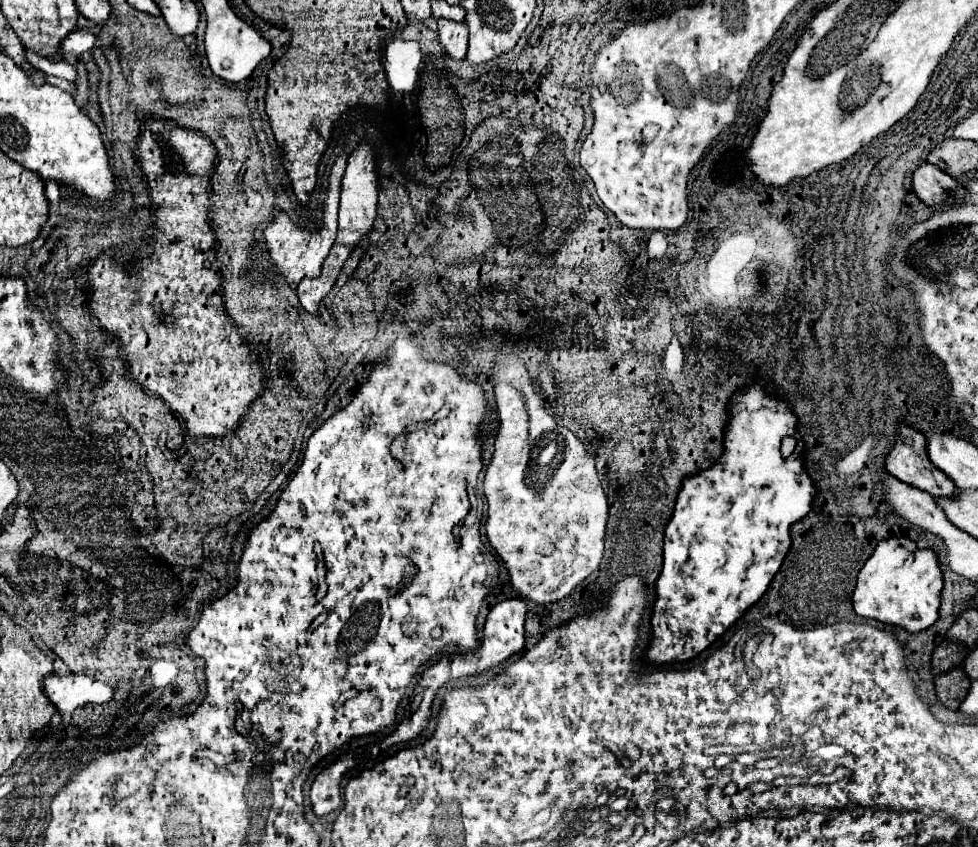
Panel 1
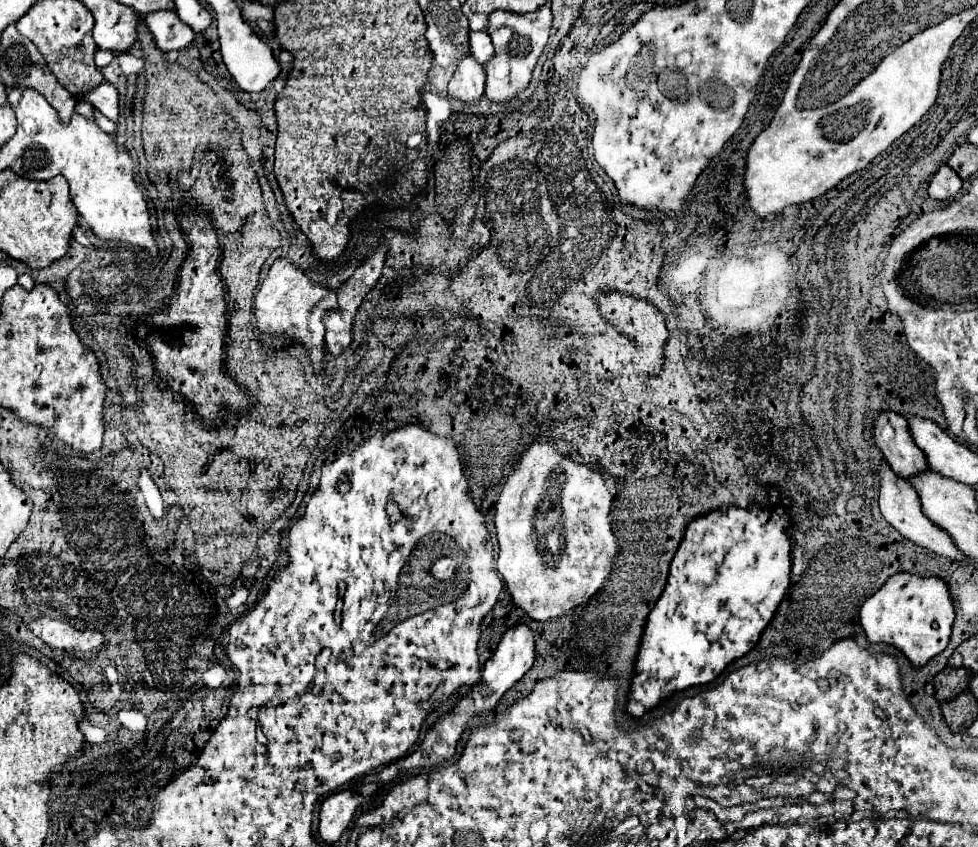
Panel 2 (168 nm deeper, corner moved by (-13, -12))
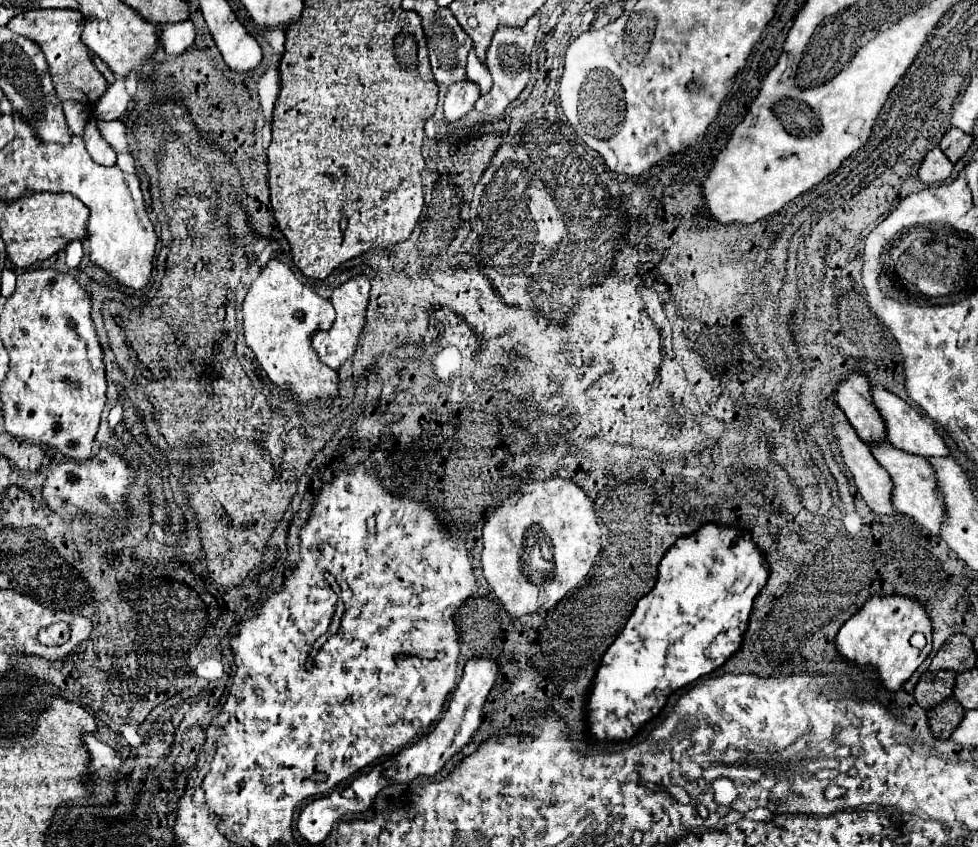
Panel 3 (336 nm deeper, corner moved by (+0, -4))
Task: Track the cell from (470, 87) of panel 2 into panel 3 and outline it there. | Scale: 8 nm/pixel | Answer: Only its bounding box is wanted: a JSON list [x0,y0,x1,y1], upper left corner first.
[444,79,480,121]

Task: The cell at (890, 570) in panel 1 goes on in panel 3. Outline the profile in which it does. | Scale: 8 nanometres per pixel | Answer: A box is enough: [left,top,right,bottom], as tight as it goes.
[836,595,932,691]

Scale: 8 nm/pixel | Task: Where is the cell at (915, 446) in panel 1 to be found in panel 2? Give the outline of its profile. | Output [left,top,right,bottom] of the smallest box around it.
[873,411,927,479]

